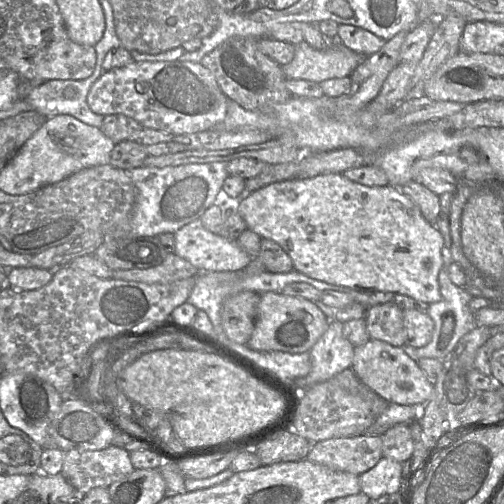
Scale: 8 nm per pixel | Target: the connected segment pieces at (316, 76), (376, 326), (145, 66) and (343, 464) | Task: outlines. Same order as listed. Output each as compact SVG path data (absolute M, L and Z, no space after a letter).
M306 41L296 45L293 60L281 66L287 79L321 83L328 79L350 76L363 57L338 41L326 50L312 48Z
M392 301L370 306L364 320L371 339L384 341L394 347L405 345L407 333L402 309Z
M133 61L132 63L119 67L119 68L112 68L104 73L93 83L91 86L89 93L87 95L87 104L89 108L96 114L100 114L102 116L111 115L111 114L123 114L130 118L133 118L137 122L139 122L144 128L151 128L155 130L162 131L164 133L169 133L173 135L180 135L180 134L192 134L201 131L206 131L212 129L213 127L222 123L227 114L227 101L228 98L219 88L215 77L213 74L201 63L195 63L191 61Z
M361 434L315 442L306 457L331 470L361 475L373 468L382 455L382 437Z

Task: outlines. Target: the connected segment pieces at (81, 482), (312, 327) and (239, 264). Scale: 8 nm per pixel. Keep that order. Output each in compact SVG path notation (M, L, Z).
M110 445L102 450L69 450L64 452L60 474L77 493L85 494L96 487L108 488L130 475L134 467L130 452Z
M265 292L259 295L254 330L246 344L252 350L295 354L309 352L328 328L330 320L309 299L277 292Z
M200 219L181 227L174 238L174 254L190 262L199 272L239 271L251 261L236 241L207 230Z

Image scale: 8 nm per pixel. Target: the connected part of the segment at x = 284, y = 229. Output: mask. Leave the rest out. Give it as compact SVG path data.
M341 173L319 174L312 178L293 178L270 183L258 190L253 191L244 198L234 201L239 215L245 220L247 227L258 234L277 243L290 257L293 268L313 279L324 281L329 284L351 288L359 292L383 291L399 293L415 300L432 304L441 300L438 274L443 267L442 247L444 239L434 224L428 222L414 202L404 195L399 188L387 186L365 186L353 182Z

